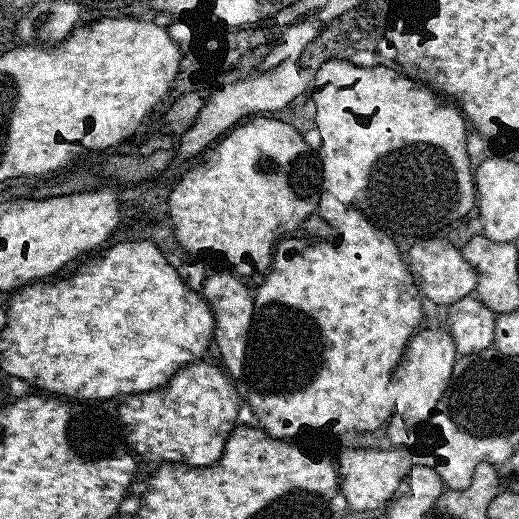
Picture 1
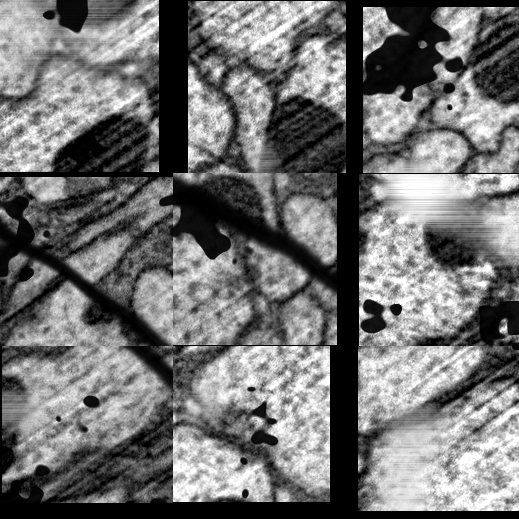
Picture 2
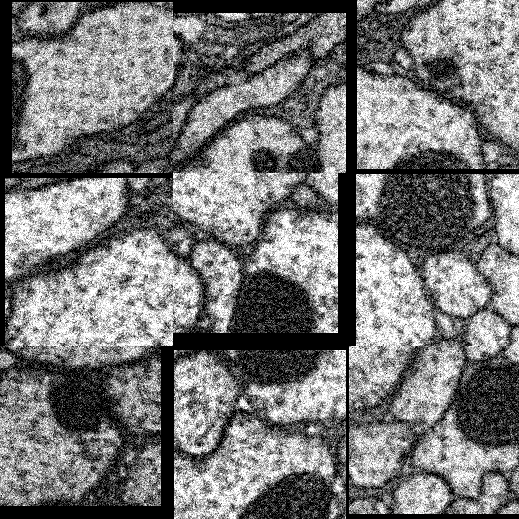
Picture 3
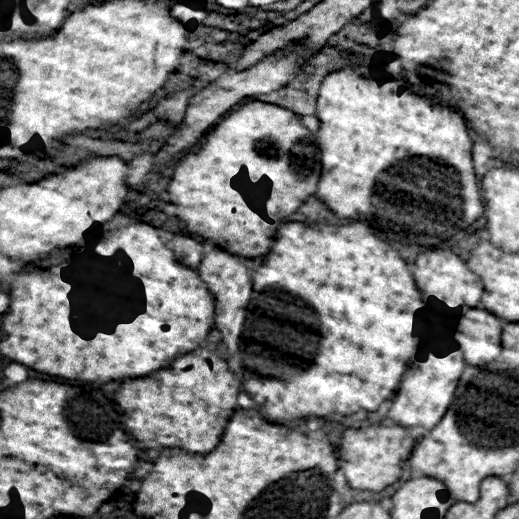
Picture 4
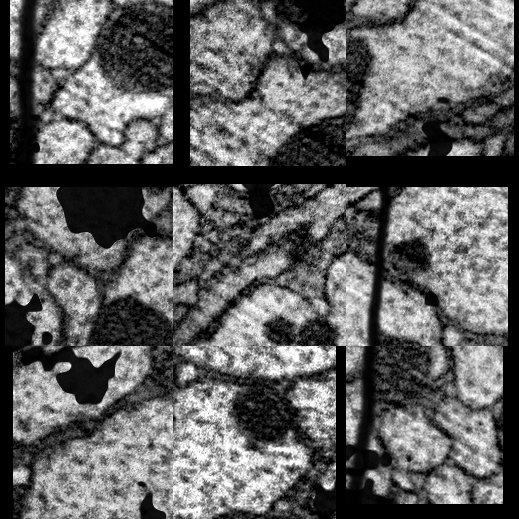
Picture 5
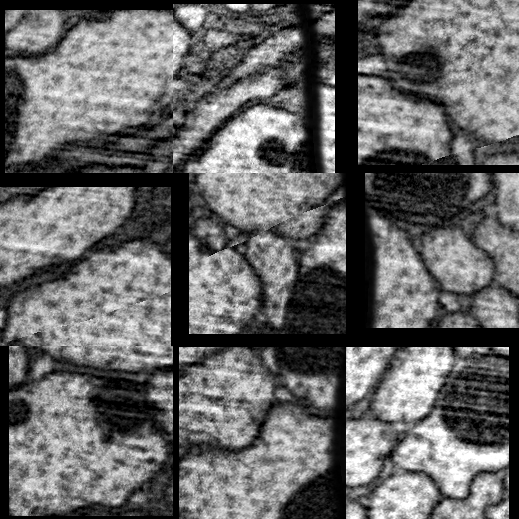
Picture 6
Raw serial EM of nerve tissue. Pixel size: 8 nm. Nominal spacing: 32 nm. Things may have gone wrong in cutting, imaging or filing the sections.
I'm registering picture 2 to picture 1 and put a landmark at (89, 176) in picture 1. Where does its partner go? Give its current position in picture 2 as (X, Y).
(95, 478)

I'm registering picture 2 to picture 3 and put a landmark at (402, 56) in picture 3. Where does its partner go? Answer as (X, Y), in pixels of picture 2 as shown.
(192, 404)

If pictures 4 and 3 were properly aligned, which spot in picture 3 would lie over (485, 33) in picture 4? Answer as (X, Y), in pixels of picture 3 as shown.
(496, 28)

